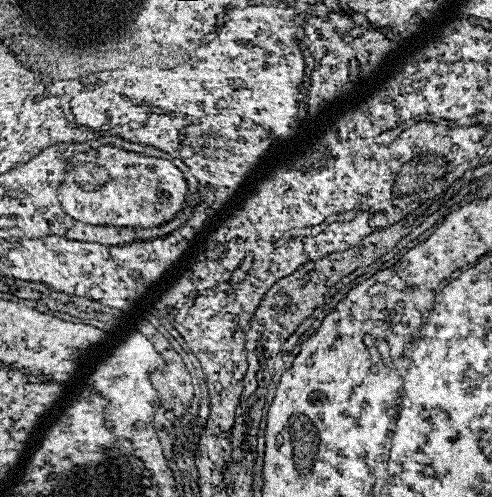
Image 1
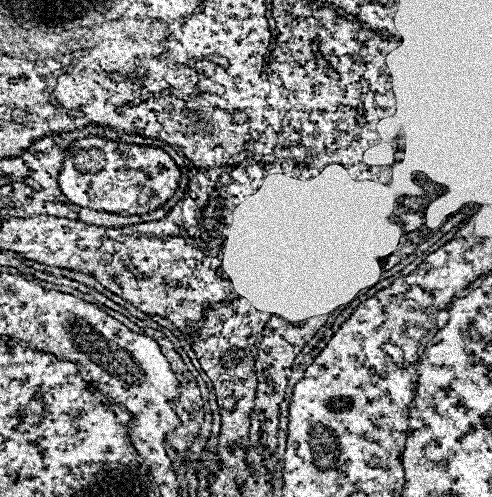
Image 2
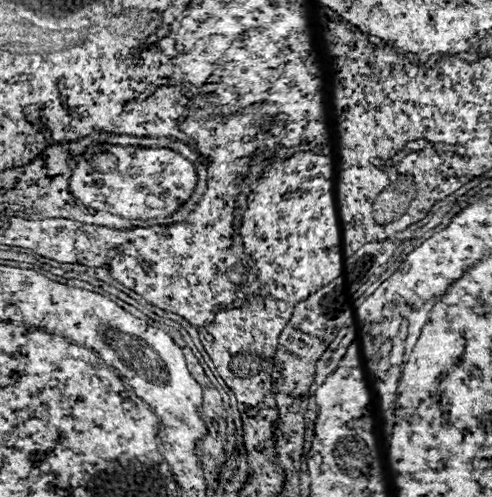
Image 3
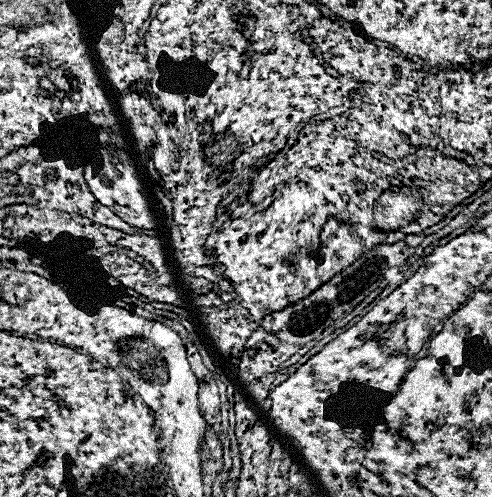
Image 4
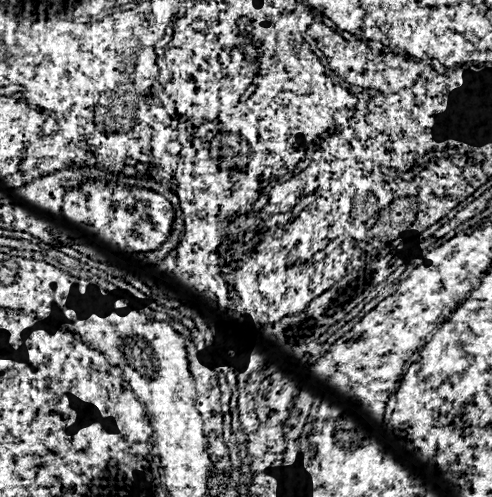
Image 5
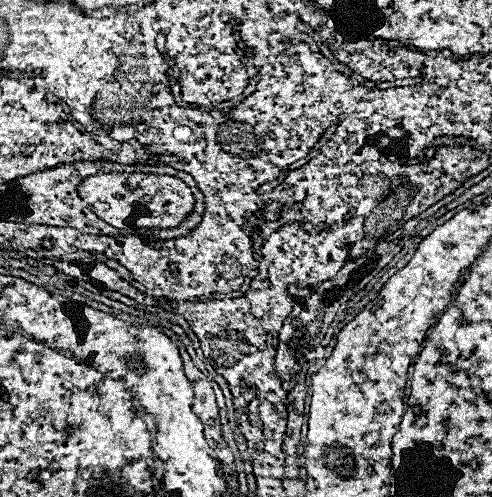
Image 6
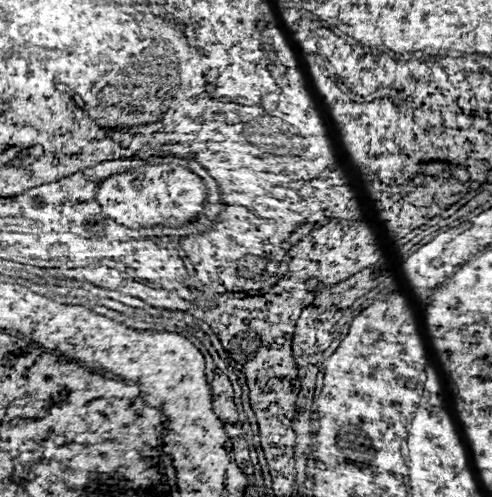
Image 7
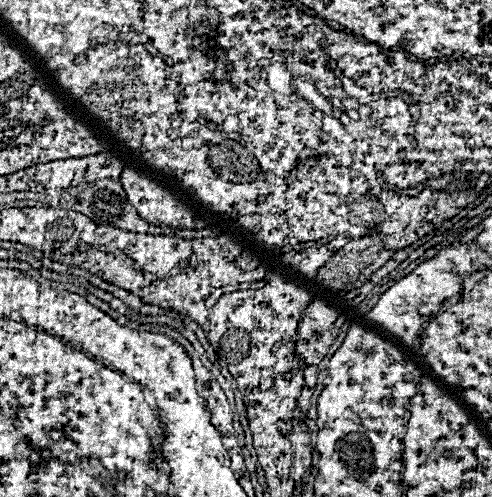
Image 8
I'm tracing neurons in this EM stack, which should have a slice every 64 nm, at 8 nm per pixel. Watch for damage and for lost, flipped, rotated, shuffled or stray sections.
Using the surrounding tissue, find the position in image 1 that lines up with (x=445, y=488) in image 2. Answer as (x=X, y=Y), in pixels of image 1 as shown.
(x=432, y=493)

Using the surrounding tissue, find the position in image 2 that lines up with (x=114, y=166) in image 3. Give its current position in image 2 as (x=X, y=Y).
(x=105, y=166)

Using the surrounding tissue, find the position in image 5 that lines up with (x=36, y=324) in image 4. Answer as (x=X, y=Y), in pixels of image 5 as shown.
(x=33, y=303)

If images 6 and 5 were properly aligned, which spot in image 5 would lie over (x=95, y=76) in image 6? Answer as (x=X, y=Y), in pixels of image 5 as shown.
(x=86, y=86)

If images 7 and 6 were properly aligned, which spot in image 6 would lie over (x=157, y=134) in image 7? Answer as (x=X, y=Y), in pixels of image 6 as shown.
(x=147, y=146)

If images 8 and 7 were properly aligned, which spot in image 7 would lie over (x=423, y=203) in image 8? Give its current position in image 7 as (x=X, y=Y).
(x=412, y=204)

